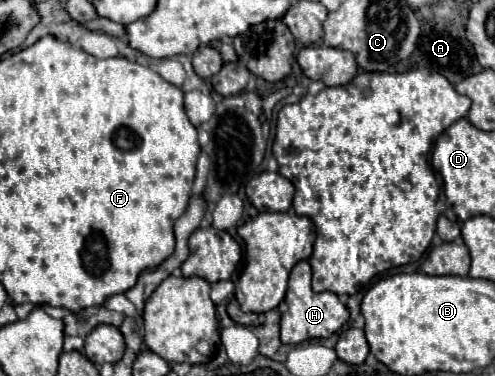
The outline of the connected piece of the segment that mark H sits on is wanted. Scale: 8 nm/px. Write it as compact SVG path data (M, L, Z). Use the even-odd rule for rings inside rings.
M299 261L289 275L289 289L285 295L287 311L281 315L281 341L289 345L299 345L309 339L327 339L349 319L347 307L339 301L335 293L313 293L311 289L311 265L309 261Z

